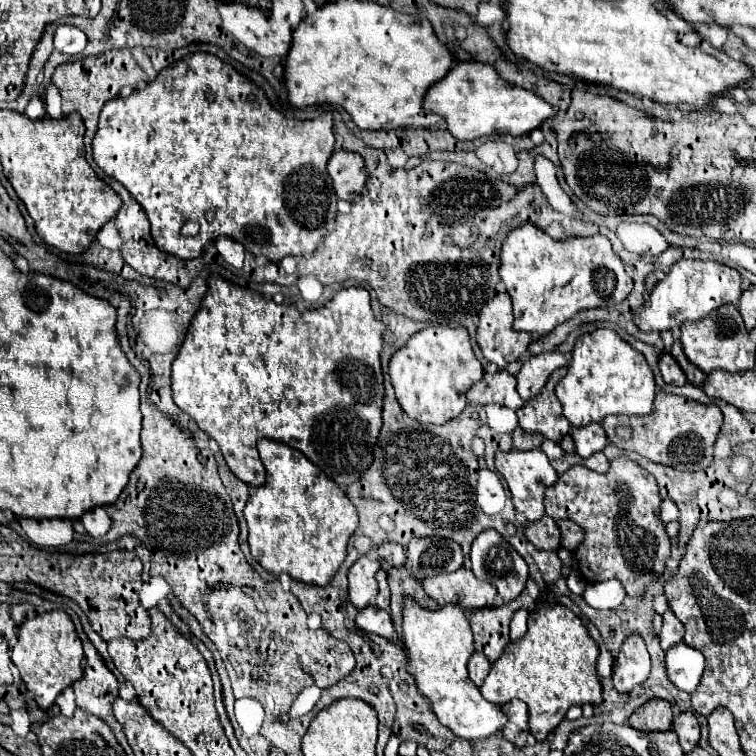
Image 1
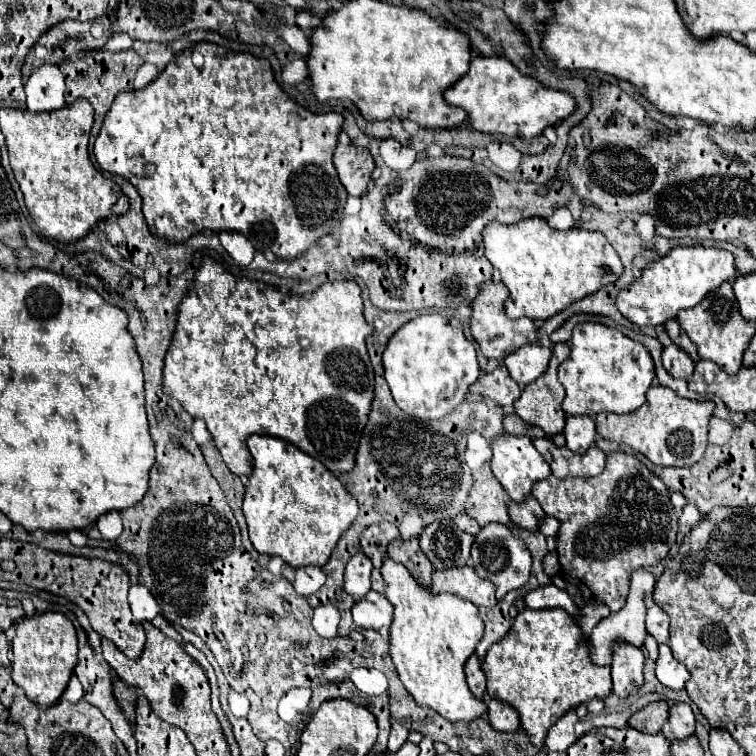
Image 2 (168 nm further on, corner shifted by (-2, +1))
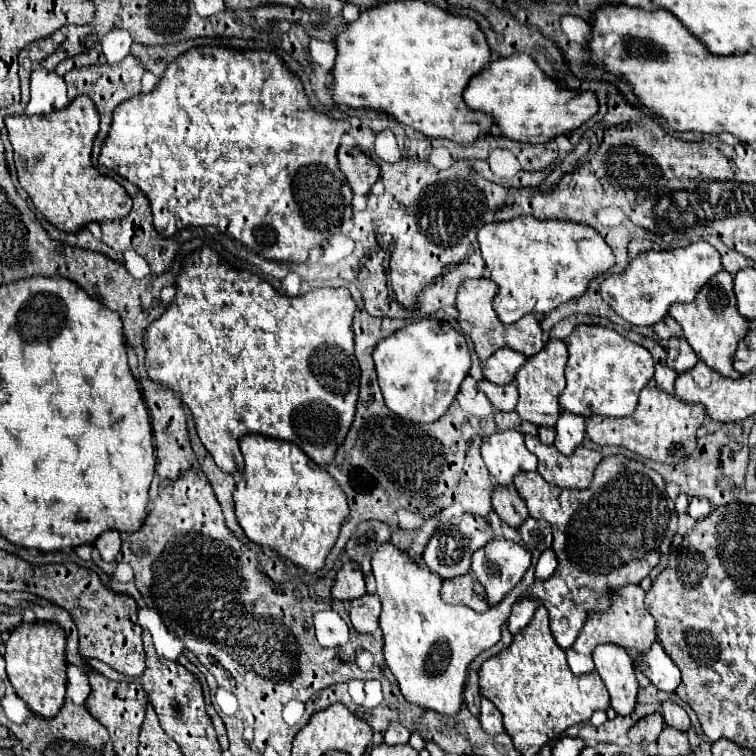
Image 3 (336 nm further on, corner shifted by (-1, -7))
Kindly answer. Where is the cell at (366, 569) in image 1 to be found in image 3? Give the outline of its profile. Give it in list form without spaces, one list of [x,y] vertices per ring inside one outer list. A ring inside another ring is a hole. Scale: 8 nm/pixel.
[[[346,562],[336,578],[334,578],[334,586],[330,590],[330,594],[336,598],[336,600],[342,600],[342,602],[348,602],[348,600],[354,600],[362,594],[366,594],[366,586],[364,586],[364,574],[362,574],[362,568],[356,564],[356,562]]]

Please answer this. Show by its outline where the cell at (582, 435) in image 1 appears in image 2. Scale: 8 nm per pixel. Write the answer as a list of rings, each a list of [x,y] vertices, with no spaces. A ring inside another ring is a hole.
[[[569,416],[563,434],[567,440],[567,448],[577,454],[585,454],[591,446],[595,446],[597,438],[595,422],[589,416]]]

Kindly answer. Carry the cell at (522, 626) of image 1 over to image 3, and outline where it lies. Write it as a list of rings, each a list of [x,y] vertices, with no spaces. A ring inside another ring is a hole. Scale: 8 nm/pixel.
[[[528,598],[516,602],[514,608],[512,608],[512,614],[510,614],[510,618],[508,618],[508,630],[510,630],[512,634],[516,634],[522,626],[526,626],[526,624],[530,622],[534,610],[538,608],[538,604],[540,604],[538,600],[528,600]]]

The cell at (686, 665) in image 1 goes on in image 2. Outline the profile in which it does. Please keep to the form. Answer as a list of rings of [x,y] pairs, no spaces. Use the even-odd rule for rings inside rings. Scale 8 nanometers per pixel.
[[[659,644],[657,678],[671,690],[685,690],[685,684],[689,680],[689,670],[673,658],[671,648],[667,644]]]

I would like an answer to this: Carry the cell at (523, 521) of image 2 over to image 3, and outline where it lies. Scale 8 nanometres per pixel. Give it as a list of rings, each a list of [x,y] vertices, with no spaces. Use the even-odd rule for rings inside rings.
[[[498,484],[492,492],[492,508],[512,528],[518,528],[528,518],[526,504],[514,486]]]

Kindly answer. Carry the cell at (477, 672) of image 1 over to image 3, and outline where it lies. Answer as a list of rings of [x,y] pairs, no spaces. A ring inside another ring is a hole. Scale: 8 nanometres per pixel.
[[[470,672],[468,674],[468,682],[464,688],[464,698],[466,698],[466,706],[474,716],[480,716],[480,686],[478,686],[478,674]]]

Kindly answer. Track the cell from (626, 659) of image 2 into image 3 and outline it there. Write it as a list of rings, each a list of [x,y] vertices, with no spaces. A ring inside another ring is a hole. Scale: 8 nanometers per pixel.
[[[602,644],[594,650],[594,664],[610,692],[610,706],[620,716],[630,714],[636,704],[638,680],[628,652],[616,644]]]

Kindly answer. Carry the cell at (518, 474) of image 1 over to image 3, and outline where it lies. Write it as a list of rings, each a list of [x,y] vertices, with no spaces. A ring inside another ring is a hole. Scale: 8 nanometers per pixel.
[[[502,430],[482,440],[482,458],[498,484],[512,484],[516,472],[536,470],[536,456],[524,446],[524,436],[518,430]]]

